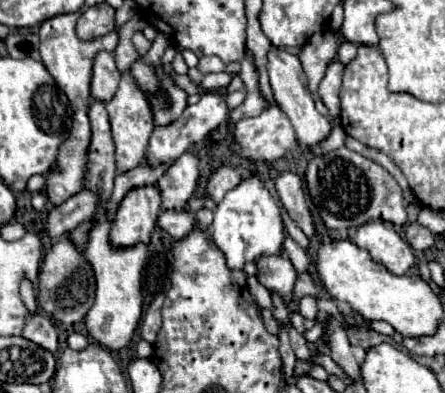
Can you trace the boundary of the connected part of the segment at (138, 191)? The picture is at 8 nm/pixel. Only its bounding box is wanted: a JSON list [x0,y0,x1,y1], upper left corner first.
[111,188,161,248]

